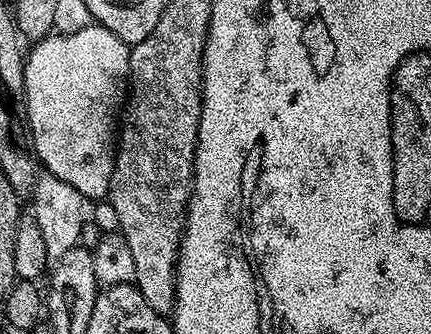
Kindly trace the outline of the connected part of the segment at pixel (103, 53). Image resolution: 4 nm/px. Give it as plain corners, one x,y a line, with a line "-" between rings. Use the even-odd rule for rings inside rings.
93,25
69,35
49,34
33,47
36,48
33,51
31,48
24,60
24,98
30,142
39,162
45,172
69,182
85,200
103,200
112,180
114,132
117,130
118,116
126,99
126,88
130,83
129,44
123,43
106,28

